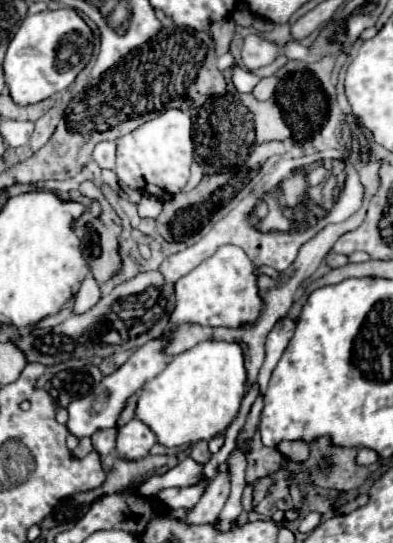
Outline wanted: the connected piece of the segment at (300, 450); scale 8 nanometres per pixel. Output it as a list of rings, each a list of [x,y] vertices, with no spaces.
[[[284,441],[278,445],[278,451],[294,463],[302,463],[308,459],[308,447],[304,441]]]

